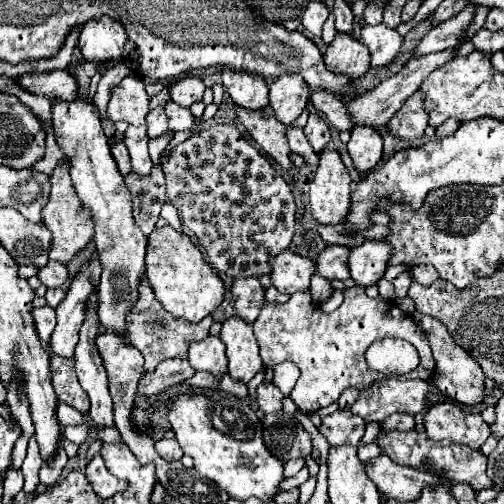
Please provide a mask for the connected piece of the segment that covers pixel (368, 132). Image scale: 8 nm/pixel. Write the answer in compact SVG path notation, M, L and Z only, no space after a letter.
M354 125L350 131L348 153L358 173L368 173L382 159L382 137L374 127Z

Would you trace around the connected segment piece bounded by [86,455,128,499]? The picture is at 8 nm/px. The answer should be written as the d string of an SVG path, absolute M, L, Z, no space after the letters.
M96 455L96 457L88 463L88 467L86 467L86 479L90 481L90 485L92 485L92 489L96 491L96 495L102 497L102 499L108 499L108 497L112 497L114 493L128 489L128 483L126 483L126 481L114 477L114 475L106 469L106 465L104 465L104 461L102 461L102 455Z

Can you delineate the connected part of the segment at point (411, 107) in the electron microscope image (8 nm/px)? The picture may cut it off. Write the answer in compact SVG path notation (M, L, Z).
M412 93L408 101L396 111L390 121L390 135L398 139L418 139L428 125L428 113L424 111L424 93Z

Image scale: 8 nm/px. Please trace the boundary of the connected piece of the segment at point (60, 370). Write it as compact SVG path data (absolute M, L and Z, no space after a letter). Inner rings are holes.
M50 353L50 371L52 371L52 383L54 383L56 397L68 403L70 407L86 413L90 409L88 395L78 383L74 361L68 361L64 357L56 357L54 353Z

